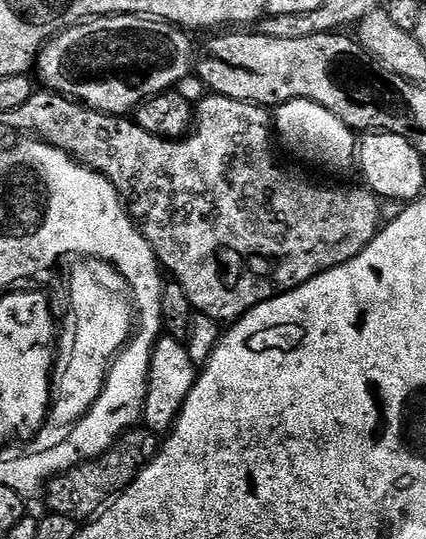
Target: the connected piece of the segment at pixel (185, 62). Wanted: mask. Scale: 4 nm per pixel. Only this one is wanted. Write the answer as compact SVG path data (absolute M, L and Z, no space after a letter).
M101 16L69 27L50 39L37 56L35 72L48 90L104 115L128 116L151 96L176 88L195 63L195 47L174 24L144 16Z

